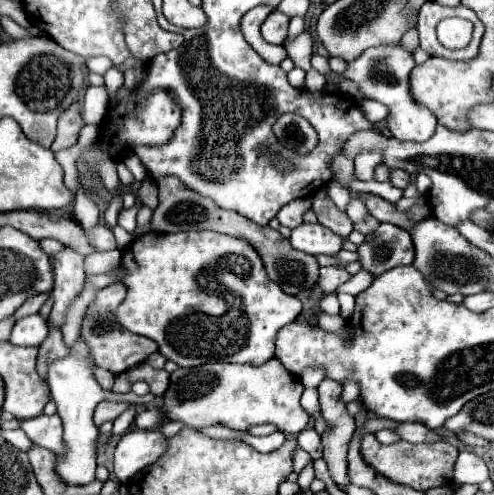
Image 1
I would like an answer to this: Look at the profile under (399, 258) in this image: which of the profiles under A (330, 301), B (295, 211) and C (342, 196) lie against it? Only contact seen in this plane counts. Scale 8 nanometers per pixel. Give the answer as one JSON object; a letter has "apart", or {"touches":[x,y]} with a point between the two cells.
{"A":"apart","B":"apart","C":"apart"}

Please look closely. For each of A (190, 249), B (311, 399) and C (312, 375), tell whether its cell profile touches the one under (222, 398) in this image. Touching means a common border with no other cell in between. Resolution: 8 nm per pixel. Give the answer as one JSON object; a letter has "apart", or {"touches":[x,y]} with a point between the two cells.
{"A":{"touches":[227,362]},"B":{"touches":[301,404]},"C":{"touches":[301,381]}}

